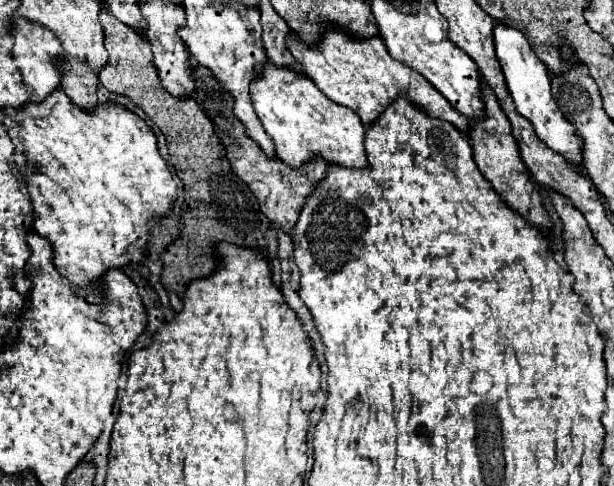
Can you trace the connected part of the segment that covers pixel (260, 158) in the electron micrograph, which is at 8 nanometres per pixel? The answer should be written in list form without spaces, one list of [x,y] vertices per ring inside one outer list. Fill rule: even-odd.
[[[192,62],[192,80],[194,80],[194,98],[196,98],[198,106],[204,108],[204,112],[210,116],[210,120],[214,124],[214,132],[224,144],[228,160],[230,160],[234,172],[244,182],[248,182],[248,186],[252,188],[252,192],[256,194],[256,198],[260,202],[260,210],[264,212],[264,216],[276,228],[282,228],[284,232],[290,232],[294,228],[296,220],[298,220],[298,212],[302,210],[304,198],[314,190],[314,184],[324,176],[326,164],[324,164],[322,156],[310,158],[308,164],[302,164],[300,168],[288,166],[278,156],[274,156],[274,158],[266,156],[264,150],[246,134],[244,124],[238,118],[234,118],[232,96],[220,84],[220,80],[210,70],[202,68],[196,62]]]

